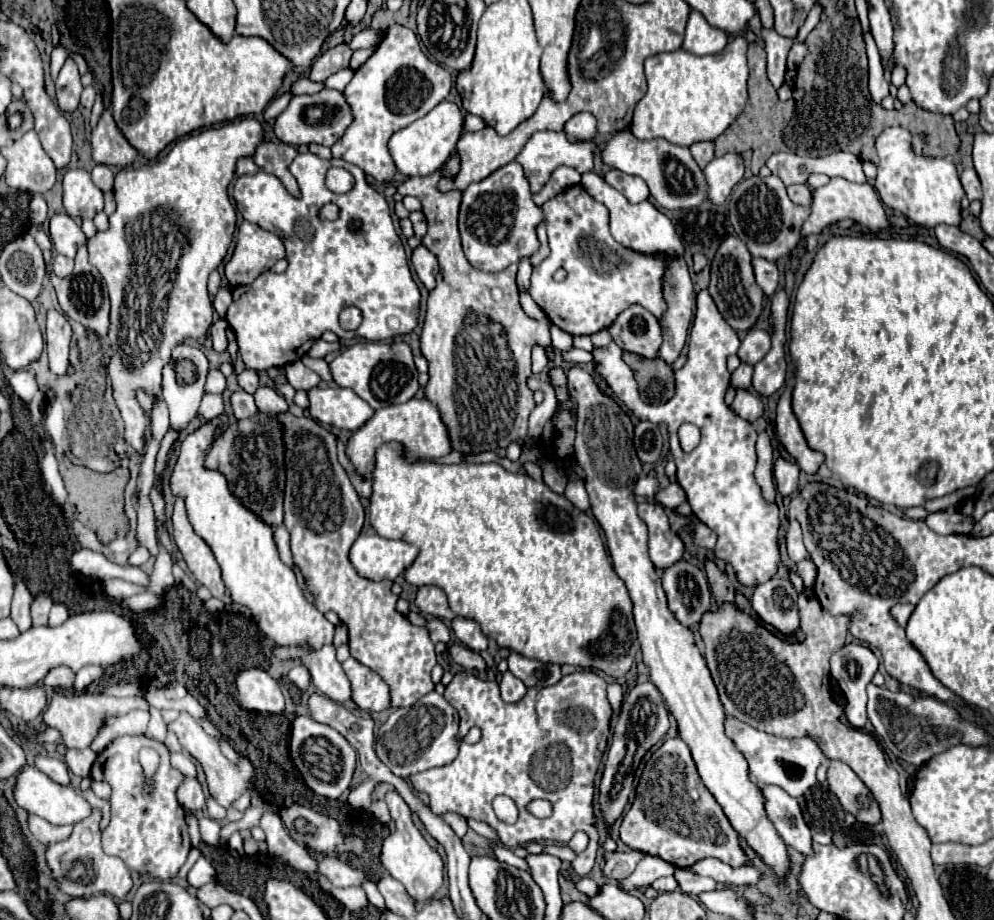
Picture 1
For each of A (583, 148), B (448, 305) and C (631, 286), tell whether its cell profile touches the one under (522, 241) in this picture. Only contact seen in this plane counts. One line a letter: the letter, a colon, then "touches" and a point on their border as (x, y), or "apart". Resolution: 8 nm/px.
A: touches (524, 175)
B: touches (462, 247)
C: touches (542, 214)

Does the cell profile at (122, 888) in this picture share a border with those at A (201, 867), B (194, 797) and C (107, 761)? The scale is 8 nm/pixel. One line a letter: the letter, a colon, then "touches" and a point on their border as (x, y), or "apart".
A: apart
B: apart
C: touches (113, 855)

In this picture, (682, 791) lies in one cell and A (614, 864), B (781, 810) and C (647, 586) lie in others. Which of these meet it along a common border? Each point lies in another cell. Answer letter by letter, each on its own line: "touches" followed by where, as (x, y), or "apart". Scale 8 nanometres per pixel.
A: touches (636, 849)
B: apart
C: touches (708, 788)

